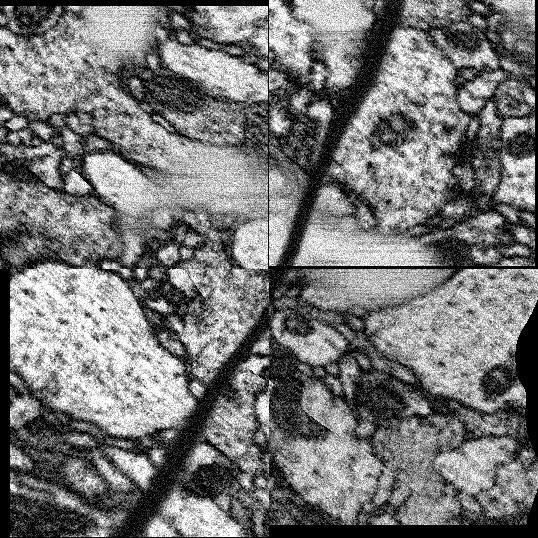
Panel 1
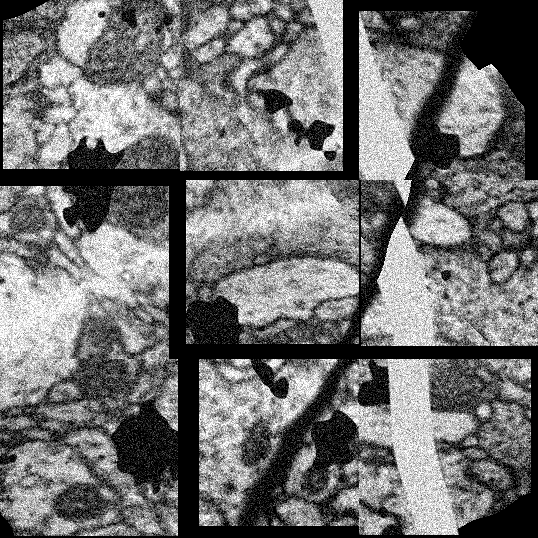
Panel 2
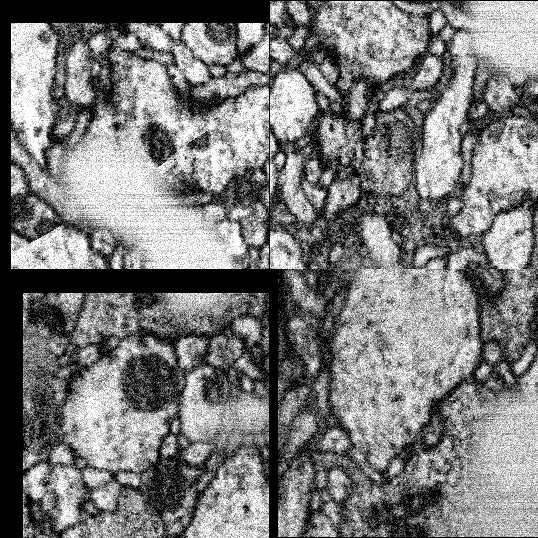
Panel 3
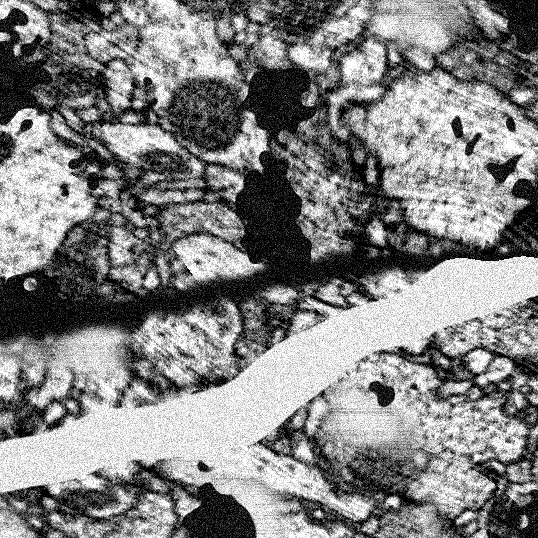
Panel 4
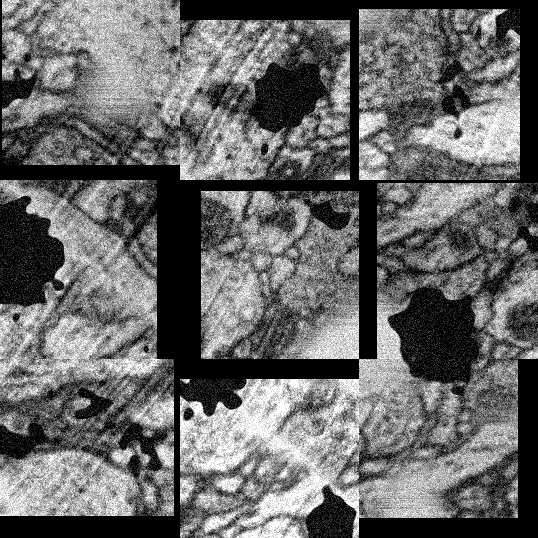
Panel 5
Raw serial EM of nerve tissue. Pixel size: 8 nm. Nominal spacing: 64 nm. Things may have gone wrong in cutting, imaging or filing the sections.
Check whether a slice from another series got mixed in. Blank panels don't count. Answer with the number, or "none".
none

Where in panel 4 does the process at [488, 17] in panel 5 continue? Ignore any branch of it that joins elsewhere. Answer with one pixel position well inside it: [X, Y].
[151, 148]

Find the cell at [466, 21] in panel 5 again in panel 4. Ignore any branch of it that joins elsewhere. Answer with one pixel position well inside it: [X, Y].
[230, 185]

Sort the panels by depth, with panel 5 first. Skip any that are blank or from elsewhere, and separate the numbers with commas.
5, 3, 1, 2, 4

